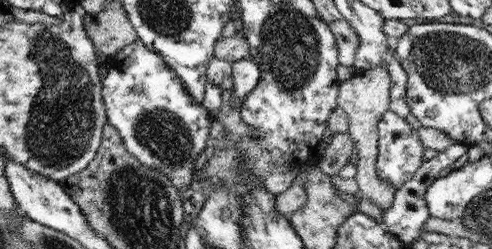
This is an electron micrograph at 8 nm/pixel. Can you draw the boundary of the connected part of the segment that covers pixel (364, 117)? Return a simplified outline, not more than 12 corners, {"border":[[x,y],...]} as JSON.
{"border":[[385,65],[341,85],[338,107],[358,148],[358,195],[392,207],[397,190],[377,176],[378,124],[389,110]]}

